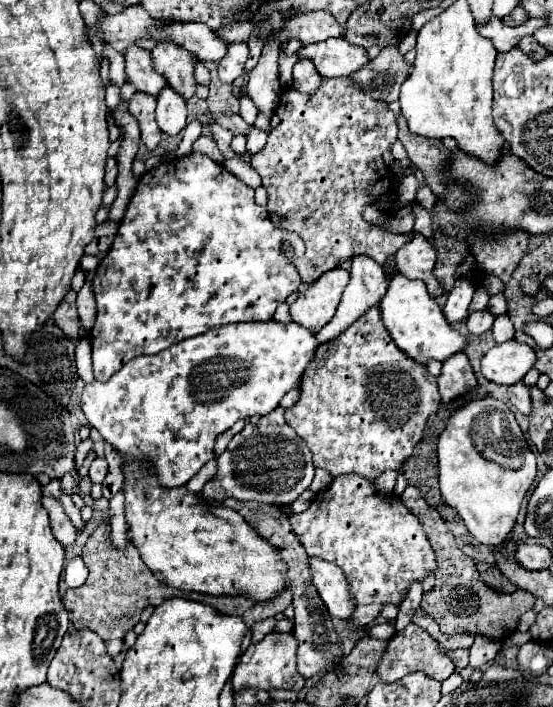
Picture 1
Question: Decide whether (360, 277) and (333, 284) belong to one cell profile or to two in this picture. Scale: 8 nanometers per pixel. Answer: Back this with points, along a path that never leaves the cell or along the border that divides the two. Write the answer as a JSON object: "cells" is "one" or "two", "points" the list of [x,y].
{"cells":"two","points":[[316,333],[327,322],[330,322],[331,318],[335,317],[340,299],[351,279],[350,271]]}

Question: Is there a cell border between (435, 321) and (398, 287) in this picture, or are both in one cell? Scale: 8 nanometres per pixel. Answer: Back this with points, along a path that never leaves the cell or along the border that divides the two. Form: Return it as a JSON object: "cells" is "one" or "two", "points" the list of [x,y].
{"cells":"one","points":[[431,318]]}

